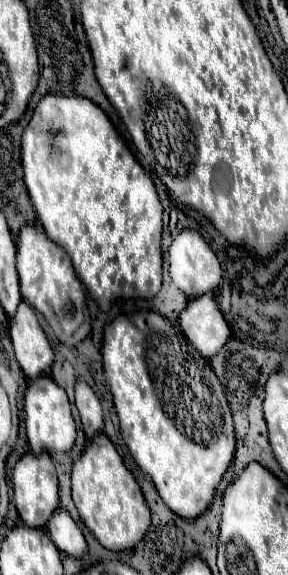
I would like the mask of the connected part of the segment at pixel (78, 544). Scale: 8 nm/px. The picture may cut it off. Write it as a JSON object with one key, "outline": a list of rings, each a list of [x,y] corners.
{"outline":[[[60,507],[56,509],[56,515],[50,517],[48,521],[48,535],[50,539],[56,543],[56,547],[66,553],[66,555],[74,555],[74,557],[82,557],[86,551],[86,539],[80,531],[80,527],[76,525],[76,521],[72,519],[72,515]]]}

